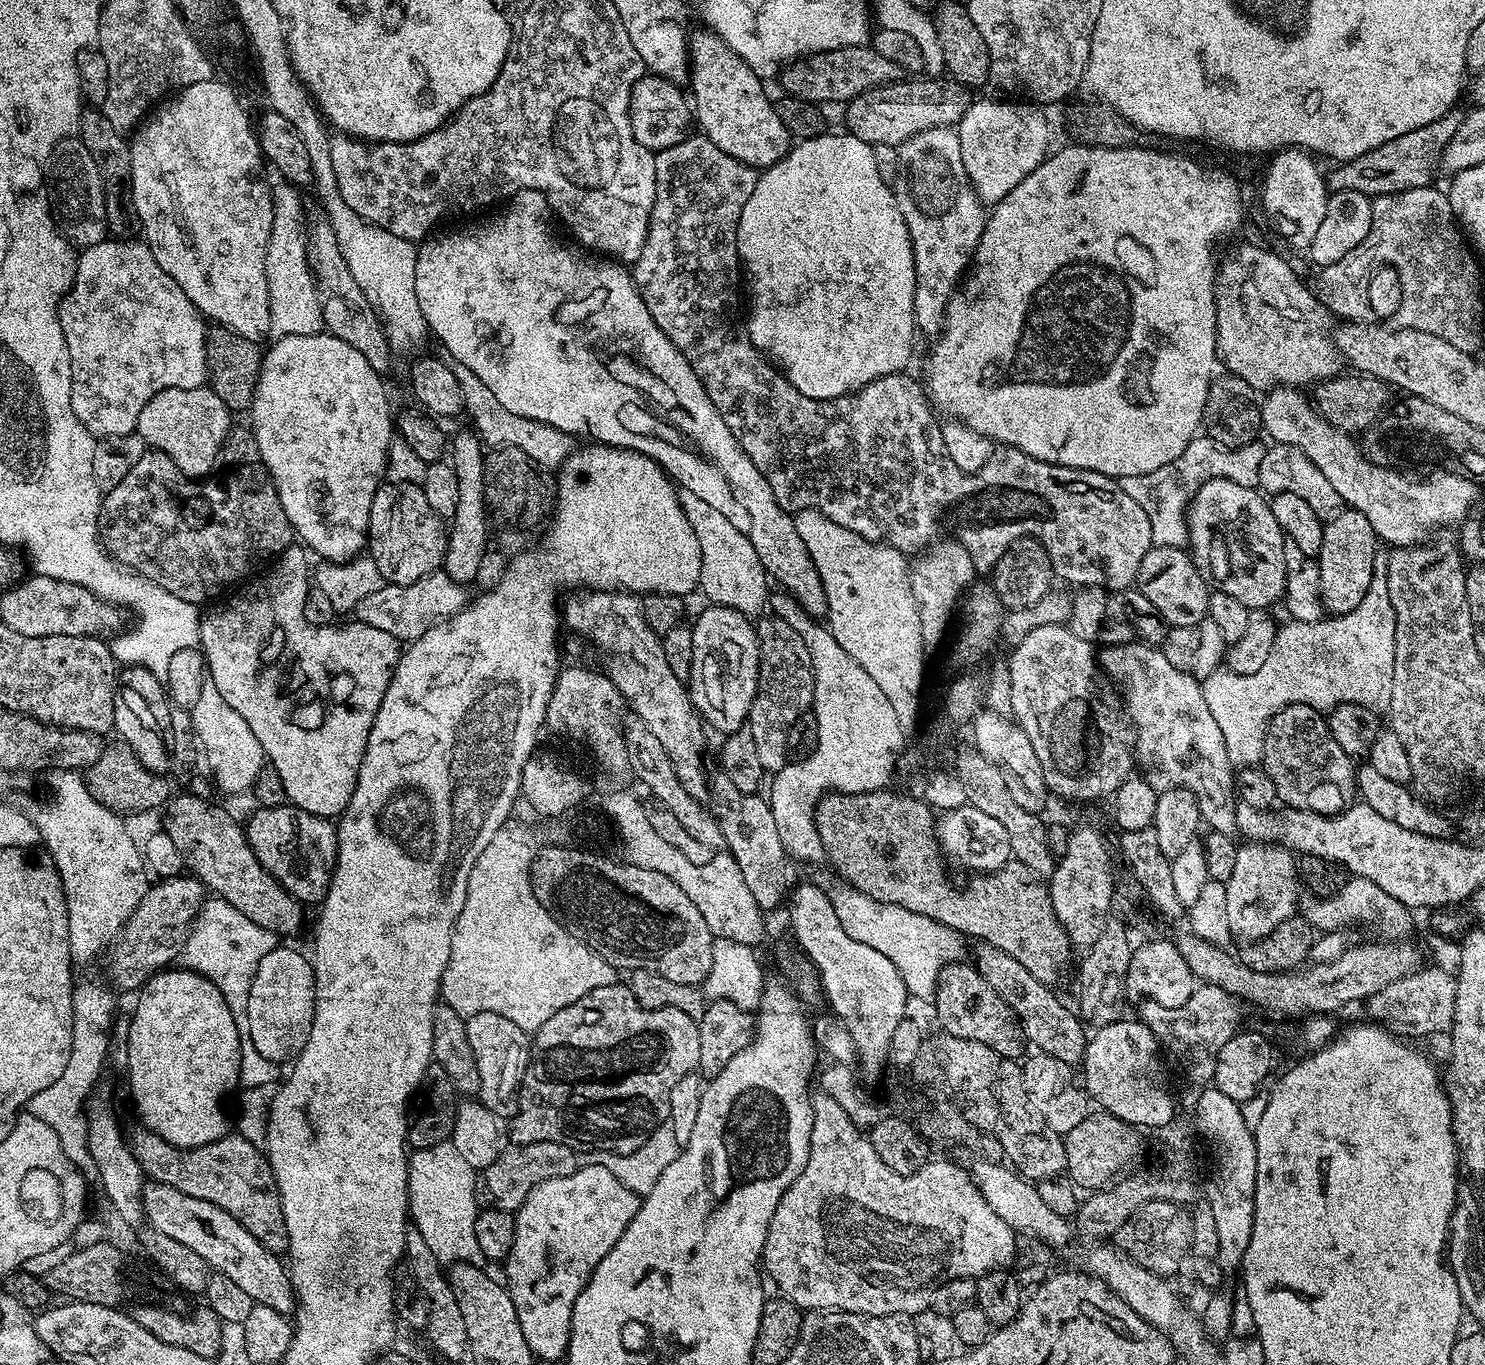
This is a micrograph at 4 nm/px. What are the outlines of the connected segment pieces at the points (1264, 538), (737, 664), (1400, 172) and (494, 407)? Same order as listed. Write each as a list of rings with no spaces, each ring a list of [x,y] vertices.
[[[1214,478],[1192,495],[1186,513],[1188,548],[1197,570],[1249,610],[1271,609],[1271,604],[1283,597],[1286,584],[1286,537],[1274,519],[1271,503],[1263,498],[1256,488]]]
[[[705,607],[705,612],[691,625],[694,642],[694,662],[686,676],[686,687],[692,698],[692,705],[697,713],[709,725],[720,731],[720,734],[737,732],[745,727],[748,711],[754,702],[754,694],[758,686],[758,670],[760,669],[760,651],[756,641],[756,629],[753,621],[733,608]]]
[[[1453,110],[1442,118],[1422,126],[1418,130],[1410,130],[1410,134],[1402,134],[1402,138],[1394,138],[1366,154],[1353,160],[1346,160],[1335,165],[1336,169],[1326,176],[1329,193],[1342,190],[1358,190],[1370,198],[1389,196],[1395,192],[1405,192],[1411,188],[1427,188],[1433,183],[1432,175],[1441,167],[1440,155],[1446,150],[1450,138],[1458,130],[1462,119],[1461,113]]]
[[[449,359],[447,363],[450,370],[454,370],[454,378],[458,378],[458,386],[462,386],[464,412],[472,419],[471,427],[485,445],[492,448],[517,448],[525,454],[530,454],[530,458],[534,458],[534,462],[541,468],[549,470],[559,469],[565,458],[572,455],[574,440],[567,432],[534,422],[530,418],[522,418],[522,414],[513,414],[511,410],[506,410],[506,406],[502,406],[502,402],[494,398],[486,382],[482,382],[482,378],[474,374],[474,370],[462,366],[462,362],[457,360]]]

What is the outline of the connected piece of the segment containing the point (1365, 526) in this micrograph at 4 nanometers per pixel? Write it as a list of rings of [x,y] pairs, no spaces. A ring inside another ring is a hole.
[[[1345,507],[1325,523],[1322,550],[1318,557],[1320,600],[1324,604],[1325,613],[1333,617],[1344,616],[1347,612],[1353,612],[1358,602],[1366,598],[1366,590],[1370,590],[1377,553],[1378,541],[1374,534],[1374,526],[1366,522],[1366,514]]]

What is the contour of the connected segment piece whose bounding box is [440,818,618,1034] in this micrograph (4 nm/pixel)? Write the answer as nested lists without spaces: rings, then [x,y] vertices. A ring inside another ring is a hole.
[[[512,818],[507,824],[502,825],[498,834],[494,834],[494,838],[490,838],[490,846],[486,846],[486,850],[482,850],[482,854],[478,854],[478,862],[474,862],[474,870],[470,870],[470,882],[466,882],[466,902],[462,906],[462,914],[458,914],[458,922],[452,931],[448,965],[440,979],[440,996],[443,1003],[451,1006],[459,1016],[467,1018],[479,1012],[502,1014],[502,1018],[510,1018],[510,1022],[514,1022],[514,1026],[522,1026],[522,1030],[529,1034],[537,1032],[542,1026],[542,1022],[546,1022],[546,1018],[550,1018],[550,1014],[558,1014],[558,1010],[562,1010],[562,1006],[570,1006],[570,1002],[578,1002],[578,998],[590,994],[590,990],[610,986],[617,983],[618,980],[617,969],[613,968],[610,962],[606,962],[606,958],[602,958],[593,948],[583,944],[577,936],[573,936],[557,917],[546,910],[546,906],[542,906],[542,902],[538,902],[532,889],[531,874],[532,859],[535,858],[538,851],[537,844],[535,844],[535,830],[527,828],[524,824],[519,824],[516,818]]]

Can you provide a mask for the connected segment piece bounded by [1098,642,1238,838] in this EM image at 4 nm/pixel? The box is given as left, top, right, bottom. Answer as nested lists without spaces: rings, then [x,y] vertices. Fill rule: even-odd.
[[[1143,642],[1101,647],[1098,663],[1105,677],[1117,689],[1124,688],[1122,704],[1127,719],[1136,723],[1134,760],[1141,768],[1139,771],[1144,780],[1156,793],[1171,788],[1189,788],[1196,795],[1201,821],[1213,832],[1235,837],[1238,832],[1236,772],[1227,757],[1218,723],[1214,722],[1203,698],[1201,681],[1195,680],[1192,672],[1170,666],[1166,654],[1162,654],[1159,647]]]

